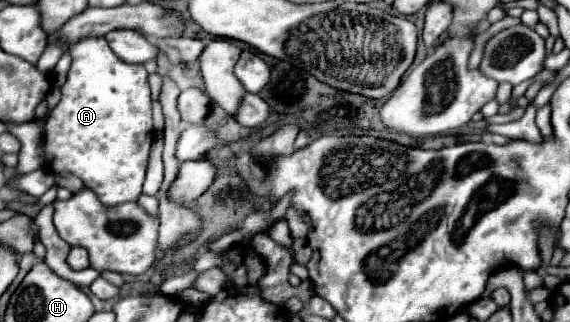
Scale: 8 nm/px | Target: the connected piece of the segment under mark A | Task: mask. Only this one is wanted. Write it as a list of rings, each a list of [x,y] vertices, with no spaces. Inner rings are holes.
[[[86,38],[70,50],[72,66],[66,84],[60,88],[60,102],[50,112],[44,126],[44,158],[46,170],[76,174],[86,188],[90,188],[98,200],[106,206],[136,202],[142,192],[142,182],[148,166],[148,150],[154,138],[152,132],[152,100],[148,88],[148,72],[142,64],[128,64],[114,56],[104,38]]]

